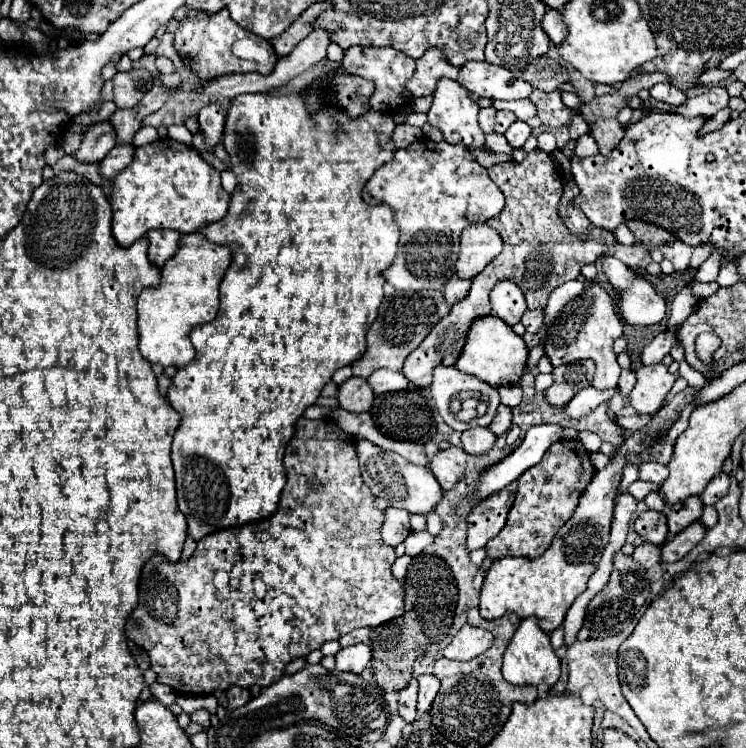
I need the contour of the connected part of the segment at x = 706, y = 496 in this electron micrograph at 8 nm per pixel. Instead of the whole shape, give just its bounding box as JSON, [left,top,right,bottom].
[700,472,730,506]

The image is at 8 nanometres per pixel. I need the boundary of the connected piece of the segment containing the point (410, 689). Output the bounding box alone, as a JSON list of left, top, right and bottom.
[398,678,418,722]

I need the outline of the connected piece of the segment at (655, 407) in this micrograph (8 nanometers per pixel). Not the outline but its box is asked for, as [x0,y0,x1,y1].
[630,364,674,414]

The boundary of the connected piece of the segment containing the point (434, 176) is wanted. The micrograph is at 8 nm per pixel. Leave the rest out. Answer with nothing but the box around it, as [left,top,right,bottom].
[362,138,504,290]

